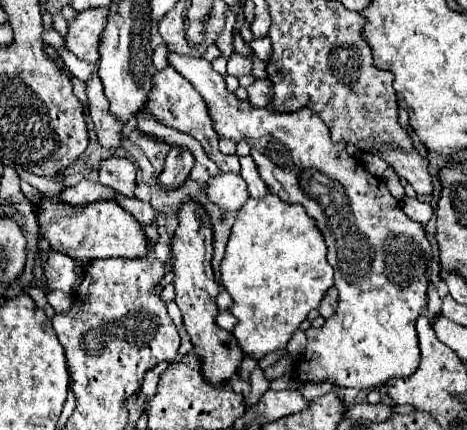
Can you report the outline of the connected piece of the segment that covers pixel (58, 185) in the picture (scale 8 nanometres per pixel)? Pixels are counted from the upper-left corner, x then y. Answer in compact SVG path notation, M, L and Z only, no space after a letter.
M22 168L17 170L17 172L22 180L27 181L32 187L50 198L53 198L55 194L65 189L61 182L55 182L52 179L36 176L26 170L22 170Z

